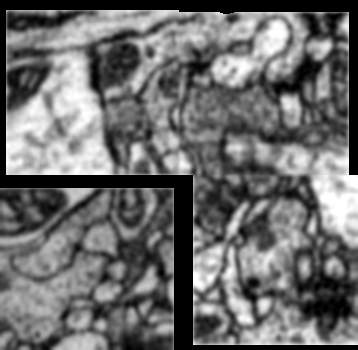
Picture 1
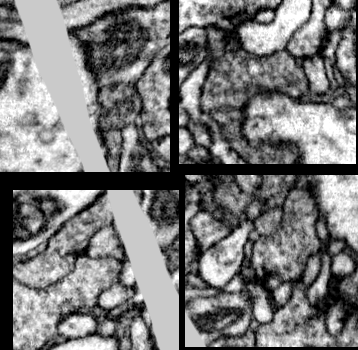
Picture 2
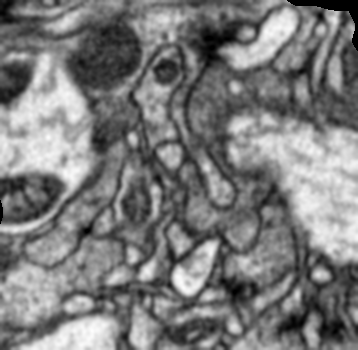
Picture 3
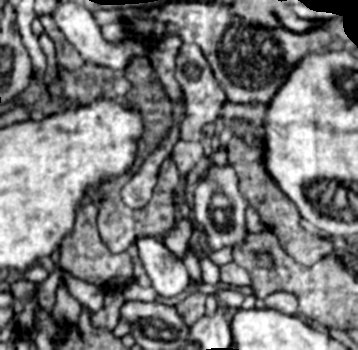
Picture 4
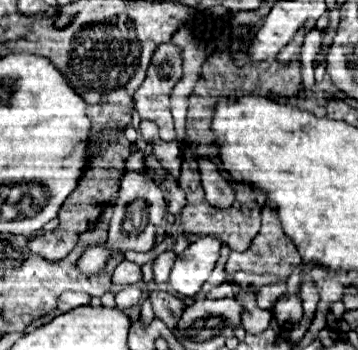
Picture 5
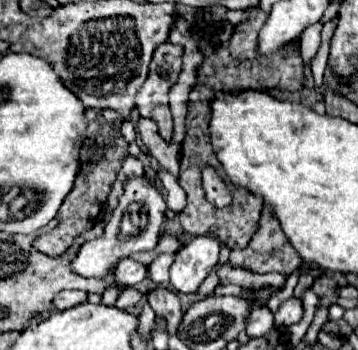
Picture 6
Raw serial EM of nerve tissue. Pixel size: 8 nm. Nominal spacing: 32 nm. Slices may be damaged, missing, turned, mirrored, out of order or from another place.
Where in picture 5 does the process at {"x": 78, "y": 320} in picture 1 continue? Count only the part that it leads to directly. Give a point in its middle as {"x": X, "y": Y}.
{"x": 69, "y": 300}

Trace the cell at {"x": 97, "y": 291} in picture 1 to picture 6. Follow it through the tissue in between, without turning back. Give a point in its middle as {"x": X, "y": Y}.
{"x": 129, "y": 272}

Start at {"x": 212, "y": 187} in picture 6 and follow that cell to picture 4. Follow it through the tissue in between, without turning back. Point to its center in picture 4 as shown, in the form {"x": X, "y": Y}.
{"x": 136, "y": 193}

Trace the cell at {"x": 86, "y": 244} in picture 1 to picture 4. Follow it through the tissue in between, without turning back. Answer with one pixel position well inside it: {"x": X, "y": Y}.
{"x": 252, "y": 221}

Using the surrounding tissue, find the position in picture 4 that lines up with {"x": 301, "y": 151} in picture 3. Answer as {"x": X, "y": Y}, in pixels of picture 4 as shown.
{"x": 56, "y": 151}

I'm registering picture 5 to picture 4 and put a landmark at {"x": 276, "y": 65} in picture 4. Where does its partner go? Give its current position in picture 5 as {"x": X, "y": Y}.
{"x": 81, "y": 65}

